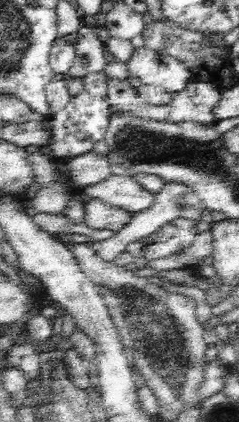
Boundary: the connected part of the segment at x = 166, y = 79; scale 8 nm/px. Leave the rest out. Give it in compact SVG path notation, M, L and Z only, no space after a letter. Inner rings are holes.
M145 45L134 50L126 65L132 77L140 79L140 83L159 87L171 94L178 93L192 80L191 71L179 59Z

